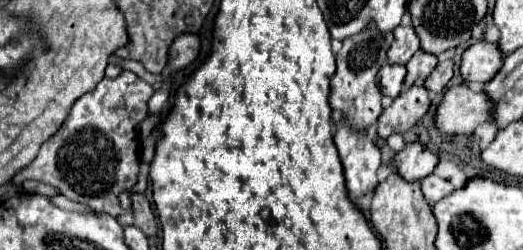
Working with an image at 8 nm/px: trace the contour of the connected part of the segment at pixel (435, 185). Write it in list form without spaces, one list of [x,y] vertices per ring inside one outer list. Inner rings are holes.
[[[434,174],[426,176],[424,180],[420,180],[420,184],[422,184],[422,194],[424,194],[424,198],[428,198],[430,204],[438,202],[440,198],[448,196],[448,194],[454,190],[448,180],[438,178],[438,176],[434,176]]]

